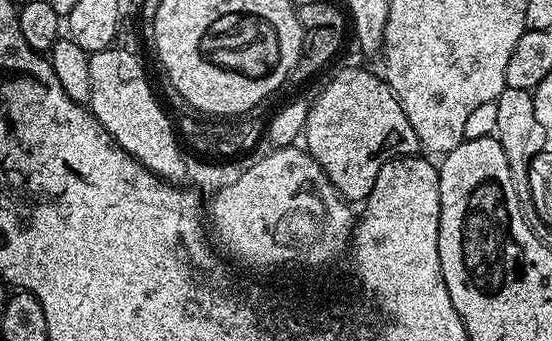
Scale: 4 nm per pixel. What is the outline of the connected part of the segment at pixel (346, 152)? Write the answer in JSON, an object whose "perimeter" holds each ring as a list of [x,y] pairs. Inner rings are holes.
{"perimeter":[[[357,66],[341,69],[318,94],[312,99],[309,114],[304,124],[303,135],[306,151],[318,162],[333,186],[343,199],[353,204],[366,201],[372,192],[373,183],[377,180],[381,166],[393,157],[418,155],[422,144],[405,117],[405,112],[392,90],[380,75],[376,76]]]}

